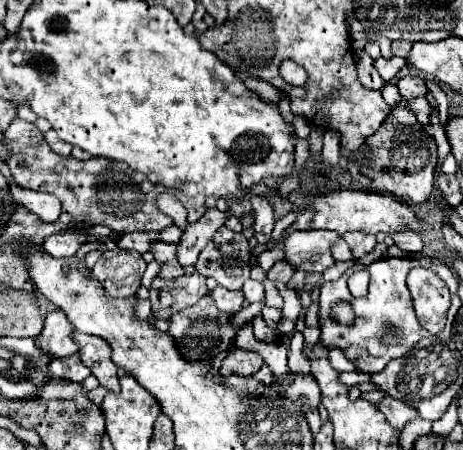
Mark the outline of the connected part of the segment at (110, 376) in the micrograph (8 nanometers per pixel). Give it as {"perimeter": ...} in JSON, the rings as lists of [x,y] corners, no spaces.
{"perimeter":[[[74,331],[72,339],[80,345],[80,357],[82,363],[92,371],[92,375],[100,381],[100,385],[104,385],[108,391],[118,393],[120,385],[118,385],[118,375],[116,375],[116,367],[112,361],[112,349],[110,345],[98,336],[78,333]]]}

